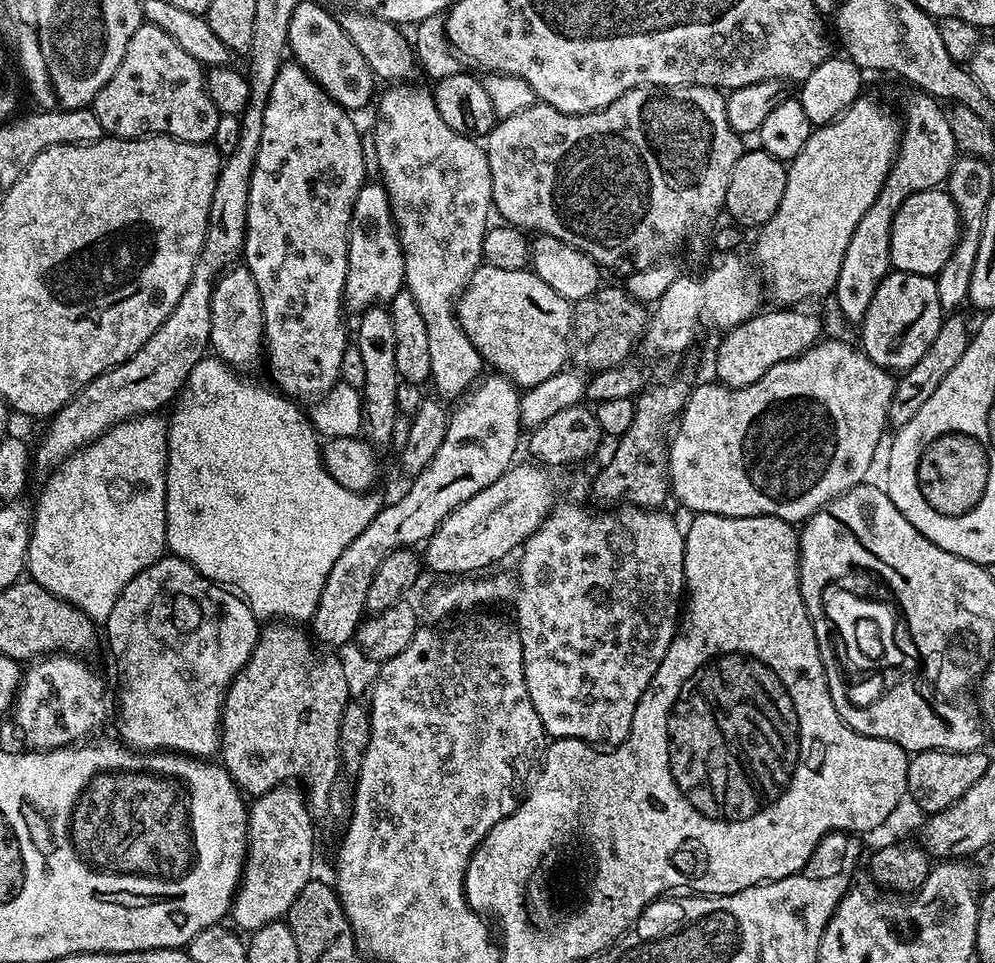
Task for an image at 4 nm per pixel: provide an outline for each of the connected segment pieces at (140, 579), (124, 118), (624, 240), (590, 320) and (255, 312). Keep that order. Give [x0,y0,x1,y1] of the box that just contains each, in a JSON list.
[[106,554,261,758],[90,22,222,144],[486,84,742,266],[570,286,649,374],[210,266,264,373]]

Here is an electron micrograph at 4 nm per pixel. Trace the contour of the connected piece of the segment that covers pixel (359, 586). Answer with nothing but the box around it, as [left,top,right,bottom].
[310,374,522,650]

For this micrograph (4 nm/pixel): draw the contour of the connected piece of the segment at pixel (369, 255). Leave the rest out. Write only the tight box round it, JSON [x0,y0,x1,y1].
[344,182,404,314]

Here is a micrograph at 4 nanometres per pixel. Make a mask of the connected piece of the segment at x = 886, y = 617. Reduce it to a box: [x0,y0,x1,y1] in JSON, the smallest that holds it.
[821,583,900,672]

